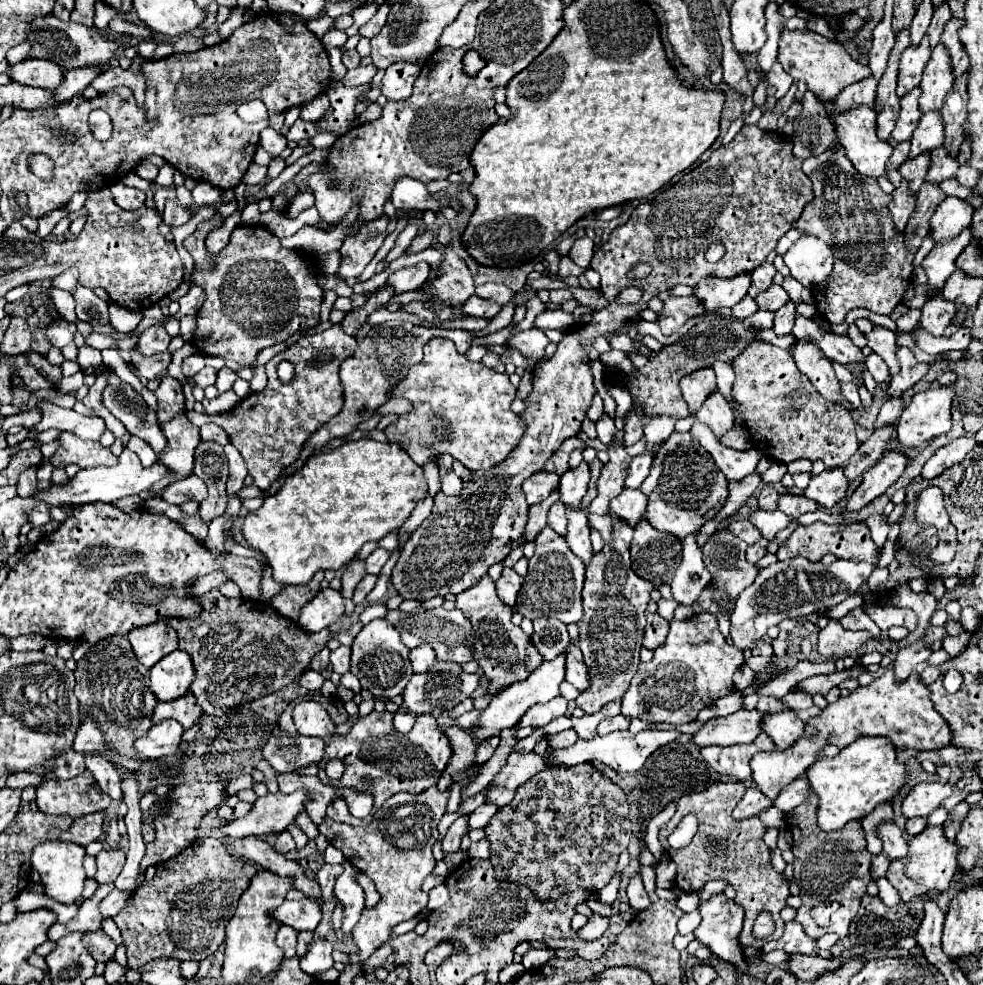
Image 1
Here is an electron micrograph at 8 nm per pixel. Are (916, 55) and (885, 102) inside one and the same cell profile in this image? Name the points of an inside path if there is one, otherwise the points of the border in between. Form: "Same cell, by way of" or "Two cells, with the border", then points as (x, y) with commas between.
Two cells, with the border (900, 97), (896, 91), (898, 82), (898, 67), (903, 50), (905, 50), (905, 48), (908, 48), (910, 45)

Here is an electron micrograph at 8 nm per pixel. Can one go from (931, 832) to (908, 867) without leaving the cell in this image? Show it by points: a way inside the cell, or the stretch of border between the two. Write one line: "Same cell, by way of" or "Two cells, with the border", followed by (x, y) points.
Same cell, by way of (930, 854)

